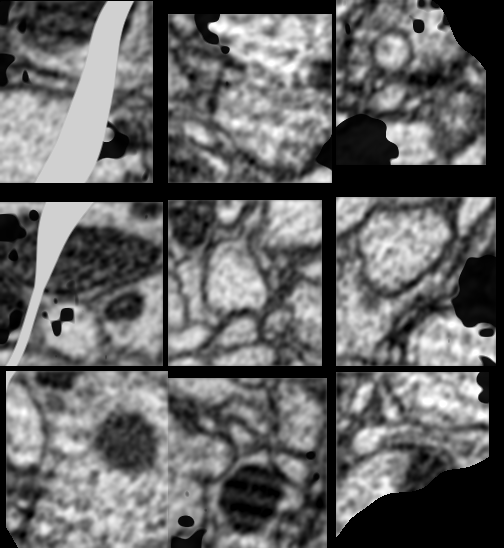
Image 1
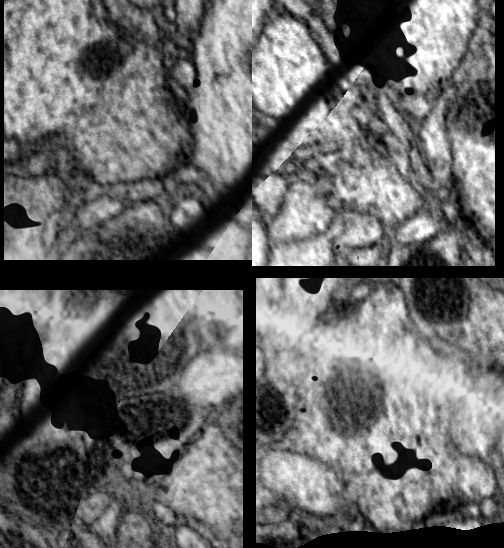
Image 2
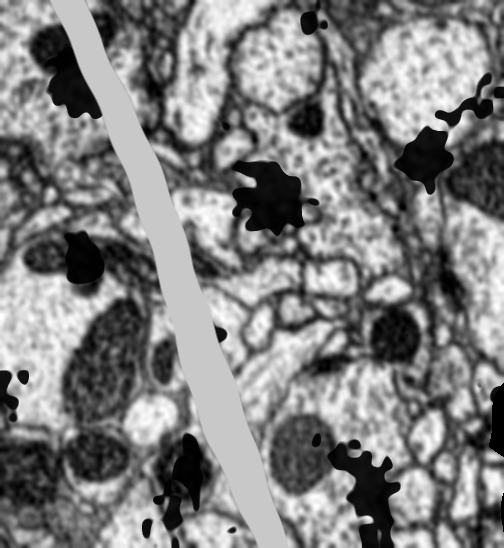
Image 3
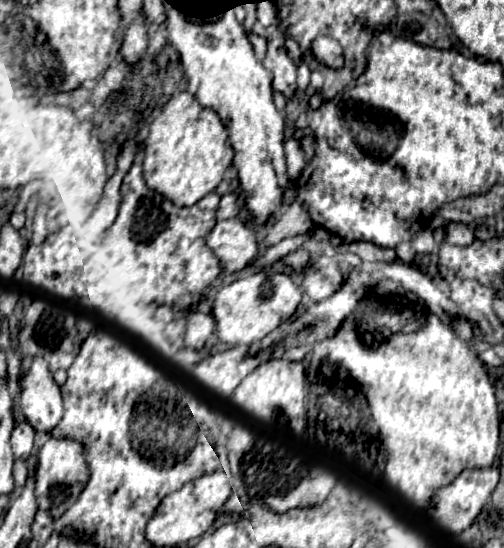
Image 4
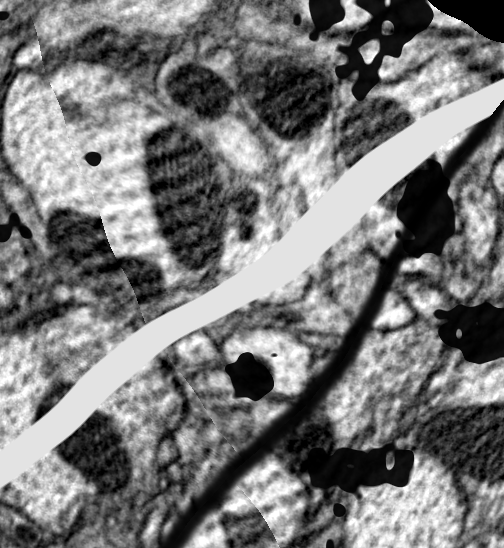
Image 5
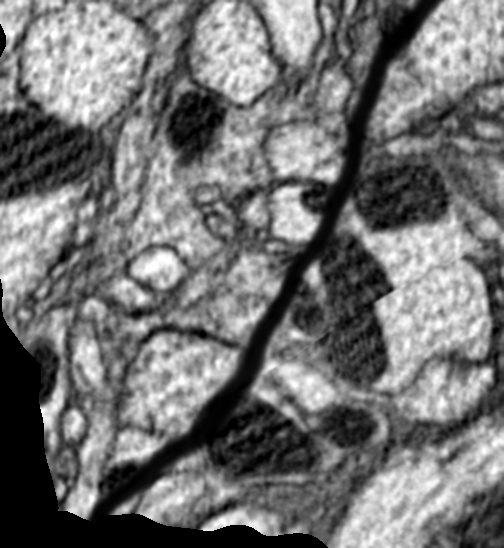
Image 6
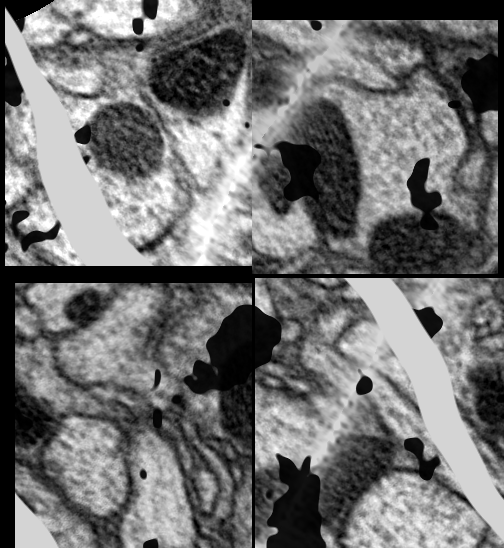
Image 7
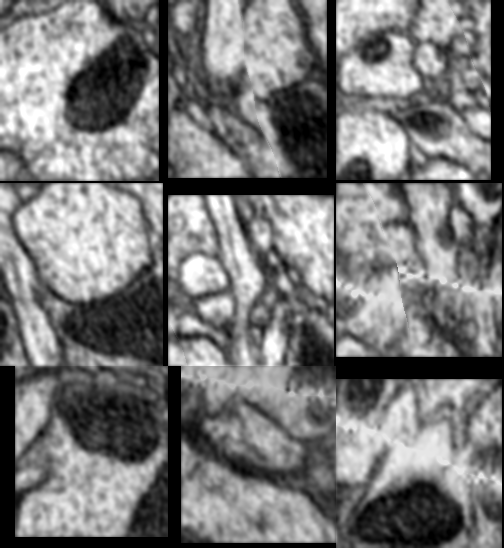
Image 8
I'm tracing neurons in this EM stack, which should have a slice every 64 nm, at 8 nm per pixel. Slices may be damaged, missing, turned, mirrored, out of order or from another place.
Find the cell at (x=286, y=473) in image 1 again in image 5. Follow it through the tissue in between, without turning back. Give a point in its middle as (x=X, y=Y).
(x=428, y=301)

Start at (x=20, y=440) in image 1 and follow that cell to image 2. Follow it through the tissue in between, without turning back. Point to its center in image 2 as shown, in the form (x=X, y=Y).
(x=303, y=481)

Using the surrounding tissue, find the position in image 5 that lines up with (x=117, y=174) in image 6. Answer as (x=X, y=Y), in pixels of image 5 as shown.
(x=398, y=407)

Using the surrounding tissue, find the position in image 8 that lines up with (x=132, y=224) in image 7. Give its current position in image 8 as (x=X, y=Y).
(x=360, y=197)

